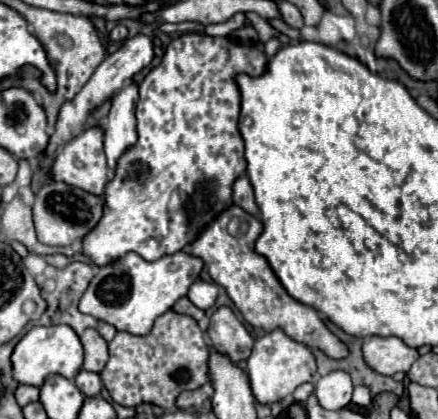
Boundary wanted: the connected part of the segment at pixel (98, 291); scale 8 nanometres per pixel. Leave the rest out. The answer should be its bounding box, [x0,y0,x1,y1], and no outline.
[79,252,203,336]

